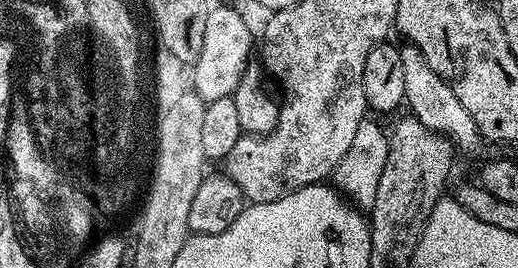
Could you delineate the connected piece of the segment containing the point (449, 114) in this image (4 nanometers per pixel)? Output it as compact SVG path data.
M407 43L399 50L401 63L405 71L404 102L410 116L415 117L425 127L439 133L440 136L452 142L454 148L461 154L471 153L481 144L479 128L473 123L473 115L461 107L461 99L453 94L453 89L425 62L419 48Z

